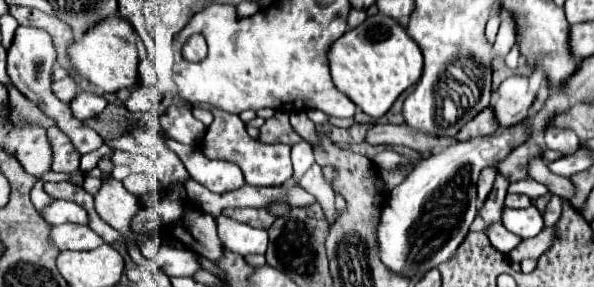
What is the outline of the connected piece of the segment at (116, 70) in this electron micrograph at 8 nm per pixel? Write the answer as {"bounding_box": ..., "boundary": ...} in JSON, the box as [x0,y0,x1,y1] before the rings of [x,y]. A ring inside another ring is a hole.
{"bounding_box":[68,17,138,93],"boundary":[[[108,17],[98,21],[88,29],[80,39],[74,39],[68,45],[68,59],[78,77],[86,79],[90,85],[98,87],[104,93],[116,93],[122,87],[136,87],[138,83],[138,55],[136,55],[136,33],[124,17]]]}

